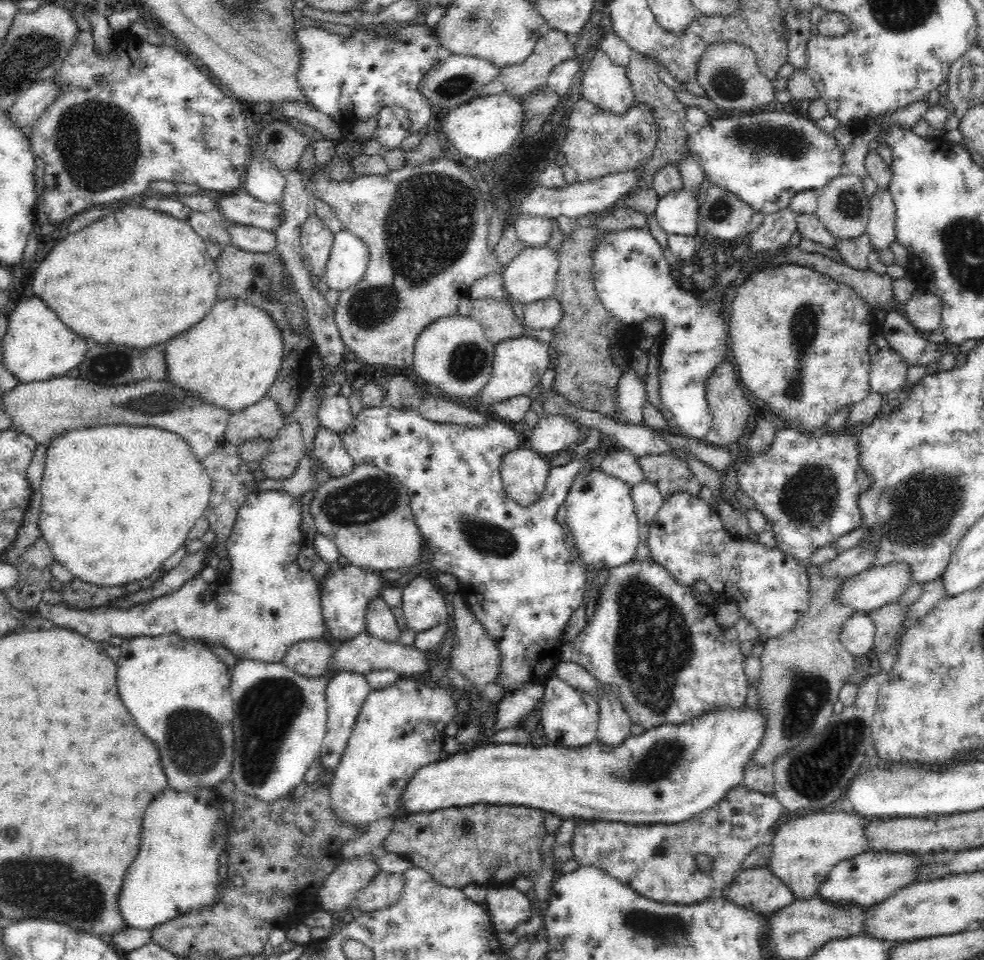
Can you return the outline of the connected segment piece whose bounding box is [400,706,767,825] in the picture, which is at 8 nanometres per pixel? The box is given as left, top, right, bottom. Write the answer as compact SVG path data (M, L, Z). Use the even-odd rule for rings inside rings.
M745 706L742 707L716 707L713 710L706 712L696 719L690 719L688 722L682 724L664 724L658 728L652 728L642 735L628 736L621 743L620 746L604 746L603 743L596 740L592 744L584 747L564 747L559 744L547 744L544 748L532 748L532 745L524 746L517 744L496 743L483 745L471 749L468 752L457 752L453 750L449 755L428 766L423 766L408 782L405 790L400 796L400 808L403 812L410 813L426 813L428 811L447 809L448 807L472 806L472 805L512 805L514 806L529 806L533 809L551 812L553 815L558 815L563 819L584 818L584 820L601 820L601 821L620 821L624 824L650 825L656 823L664 824L678 824L696 817L698 813L703 810L710 809L711 806L720 802L726 794L730 792L738 784L742 784L743 770L748 764L751 754L759 748L759 742L763 738L764 730L767 729L767 718L760 709L747 711Z

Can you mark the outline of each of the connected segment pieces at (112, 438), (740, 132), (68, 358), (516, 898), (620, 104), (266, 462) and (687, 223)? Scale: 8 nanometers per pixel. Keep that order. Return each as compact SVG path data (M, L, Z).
M124 424L78 427L49 445L40 485L41 538L51 548L55 562L84 583L118 587L148 578L185 546L192 527L206 512L211 478L189 444L172 431Z
M786 111L741 112L729 118L711 118L695 133L687 132L685 157L693 156L702 168L705 187L732 193L740 201L765 218L789 208L791 199L803 191L820 191L838 176L842 154L836 148L834 136L820 134L811 119Z
M38 297L20 302L7 318L6 332L1 338L3 363L18 381L47 381L70 375L70 370L84 360L86 340L68 330Z
M504 884L487 886L485 906L498 933L512 932L537 909L535 903L532 903L524 892Z
M596 52L583 76L583 96L600 110L620 115L628 111L635 96L626 68L616 66L603 52Z
M288 422L287 425L282 426L260 463L266 478L287 480L296 472L298 462L306 450L304 441L301 439L300 422Z
M688 191L671 193L656 204L653 215L665 234L694 236L699 218L699 201L690 197Z

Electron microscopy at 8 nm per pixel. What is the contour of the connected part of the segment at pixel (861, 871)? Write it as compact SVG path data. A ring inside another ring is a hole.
M866 852L837 863L817 889L820 896L824 896L830 902L870 907L888 898L901 887L910 886L918 881L917 868L926 859L925 856L910 852Z

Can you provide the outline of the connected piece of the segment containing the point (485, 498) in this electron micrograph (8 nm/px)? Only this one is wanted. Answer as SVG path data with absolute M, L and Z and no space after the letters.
M382 400L380 406L365 407L351 422L351 425L345 430L339 432L340 440L344 444L344 450L348 456L353 460L355 465L374 465L378 469L392 475L396 480L402 483L406 488L409 498L409 505L411 506L411 513L415 517L416 526L418 526L419 534L423 537L423 546L427 549L428 568L432 568L434 572L442 572L444 574L451 574L456 580L458 588L457 594L463 596L467 609L471 611L476 619L484 626L486 633L490 635L500 650L500 672L499 677L496 678L496 684L502 689L504 695L512 695L518 690L524 689L528 684L535 687L544 684L548 679L556 676L558 665L560 662L559 651L561 646L565 644L562 640L564 630L570 616L586 602L584 593L587 592L587 573L589 569L583 564L577 552L574 551L566 541L566 534L564 528L560 525L556 513L560 504L562 504L567 497L569 488L572 486L573 479L587 466L590 465L596 458L600 458L606 453L602 451L602 445L599 444L588 451L585 457L573 459L566 465L551 467L548 482L546 482L545 490L541 497L530 503L529 505L520 505L514 499L508 498L503 482L501 479L501 465L504 456L513 450L520 449L519 437L512 426L507 425L506 421L498 420L493 417L485 422L485 425L480 427L464 427L456 426L455 423L439 423L432 422L424 418L420 413L412 410L396 409L390 406L385 400Z

